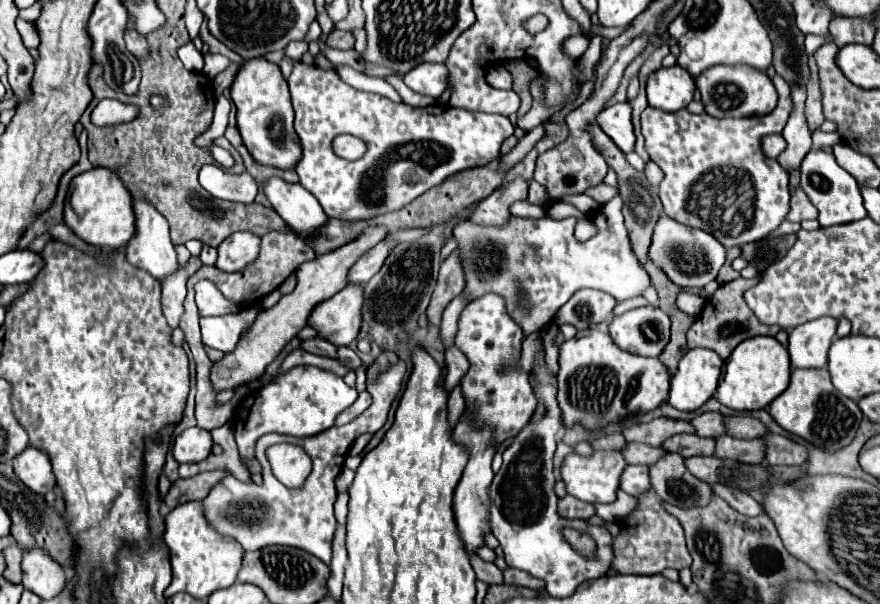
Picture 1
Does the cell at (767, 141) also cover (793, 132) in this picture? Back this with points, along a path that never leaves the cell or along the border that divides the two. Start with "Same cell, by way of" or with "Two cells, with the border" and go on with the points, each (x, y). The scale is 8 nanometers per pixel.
Two cells, with the border (777, 160), (780, 157), (780, 154), (782, 154), (782, 152), (784, 152), (784, 150), (787, 148), (787, 142), (786, 140), (784, 140), (782, 133)

